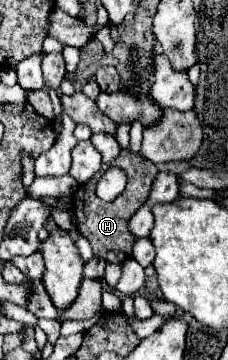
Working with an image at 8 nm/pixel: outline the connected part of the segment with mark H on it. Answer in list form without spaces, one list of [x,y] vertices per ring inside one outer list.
[[[122,150],[120,156],[114,160],[114,166],[126,170],[128,174],[128,184],[126,190],[114,200],[114,202],[102,202],[96,196],[96,184],[102,176],[102,172],[106,168],[110,168],[110,164],[104,164],[102,170],[90,178],[90,182],[82,184],[76,194],[74,194],[74,216],[76,216],[76,226],[78,230],[90,240],[92,248],[94,248],[94,256],[102,258],[106,262],[124,262],[126,258],[130,258],[132,254],[132,246],[136,242],[134,234],[128,228],[128,220],[134,216],[134,212],[146,202],[148,192],[150,192],[150,184],[158,174],[158,166],[154,162],[148,162],[140,152],[130,152],[130,150]]]

